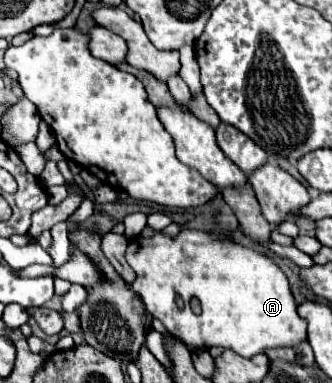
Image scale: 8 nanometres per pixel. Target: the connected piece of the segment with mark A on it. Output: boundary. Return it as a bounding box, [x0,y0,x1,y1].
[126,229,306,357]

